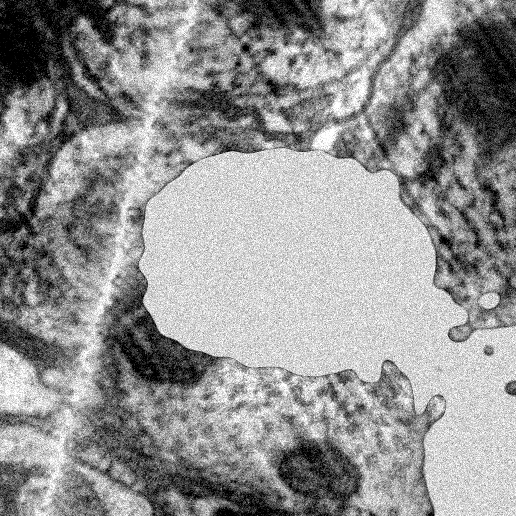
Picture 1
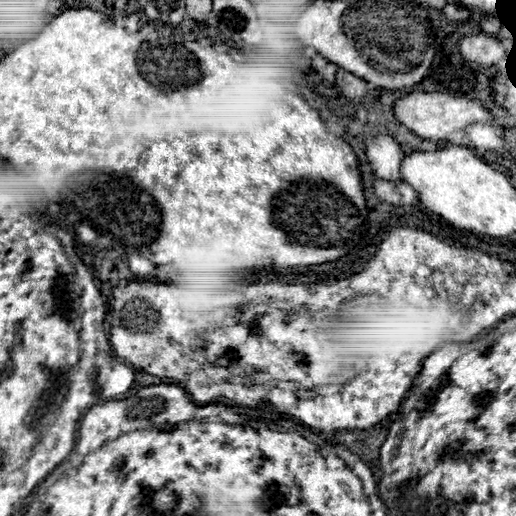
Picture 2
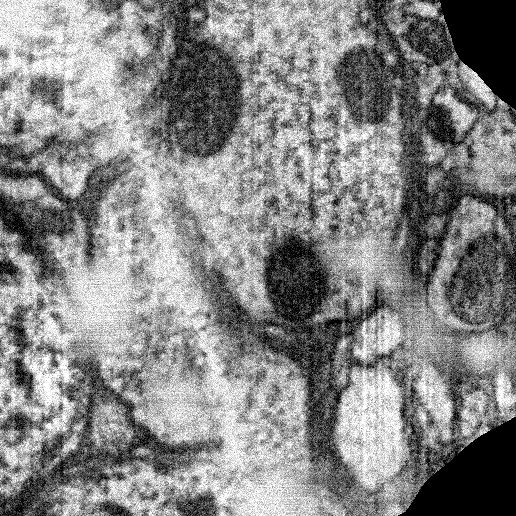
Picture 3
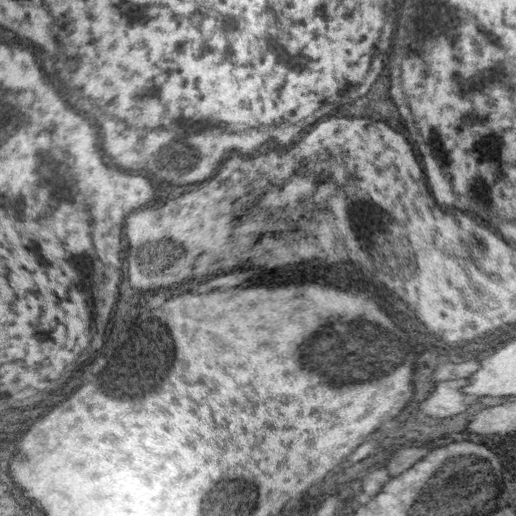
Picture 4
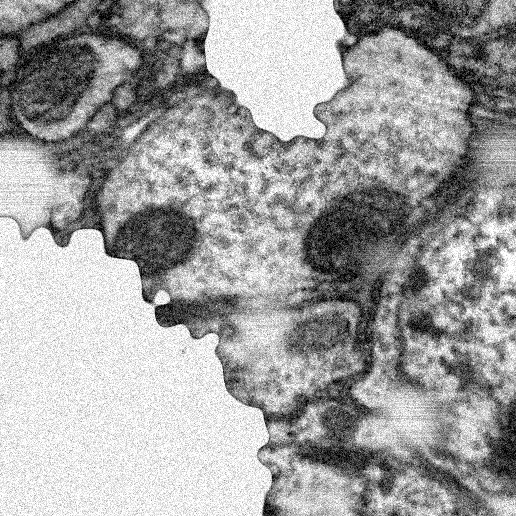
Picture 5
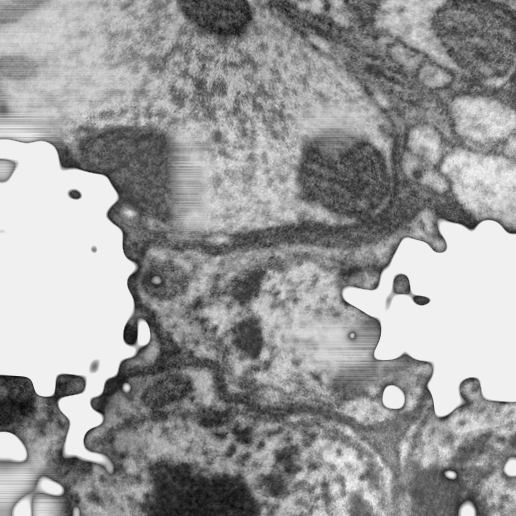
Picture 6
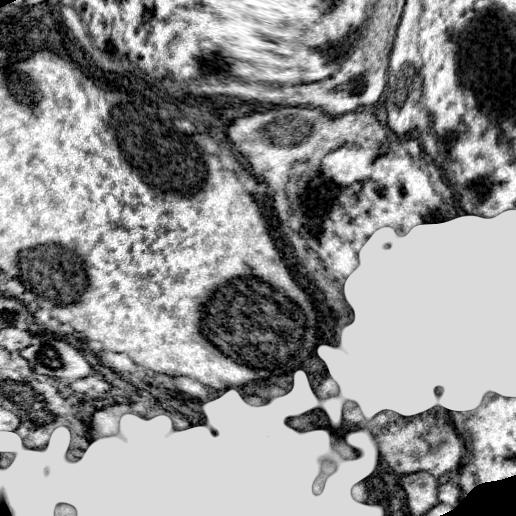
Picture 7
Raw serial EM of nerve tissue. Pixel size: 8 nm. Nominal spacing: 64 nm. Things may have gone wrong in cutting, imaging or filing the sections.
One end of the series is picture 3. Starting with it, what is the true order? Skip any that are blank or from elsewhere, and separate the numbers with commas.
3, 5, 4, 2, 1, 6, 7

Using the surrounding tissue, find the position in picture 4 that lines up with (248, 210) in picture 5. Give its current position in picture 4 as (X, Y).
(247, 373)

